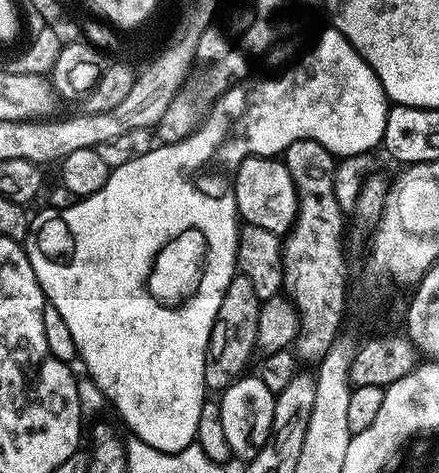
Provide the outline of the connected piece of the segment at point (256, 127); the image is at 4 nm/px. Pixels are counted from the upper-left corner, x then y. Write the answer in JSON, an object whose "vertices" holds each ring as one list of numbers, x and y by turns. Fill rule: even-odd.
{"vertices":[[326,29,316,36,315,43,308,50,301,51,292,62,285,63,279,74,271,74,268,78,251,78,240,86,231,84,225,93,216,99,199,127,179,143,156,145,149,152,145,152,145,156,137,156,137,160,129,160,129,164,114,167,101,192,93,192,93,196,78,199,72,207,65,207,64,210,43,208,39,215,36,213,32,217,31,230,25,239,25,249,29,264,33,264,37,284,41,284,43,289,44,299,53,308,57,308,57,312,61,312,61,320,65,320,65,325,69,327,69,336,73,336,78,361,87,365,86,373,95,381,104,399,110,405,111,402,115,405,116,412,123,417,124,424,131,429,130,433,134,437,140,438,161,453,181,453,186,446,195,442,197,420,201,420,201,408,209,398,205,384,207,345,211,339,213,324,217,320,217,312,221,308,221,300,225,296,225,288,229,288,237,273,241,219,235,199,235,170,246,158,273,158,282,155,289,148,289,144,302,138,325,144,325,148,329,148,329,152,339,158,366,154,382,143,389,99,383,91,381,80,377,80,367,61,356,52,353,44,349,44,349,40,345,40,345,36,341,36,339,30]]}

